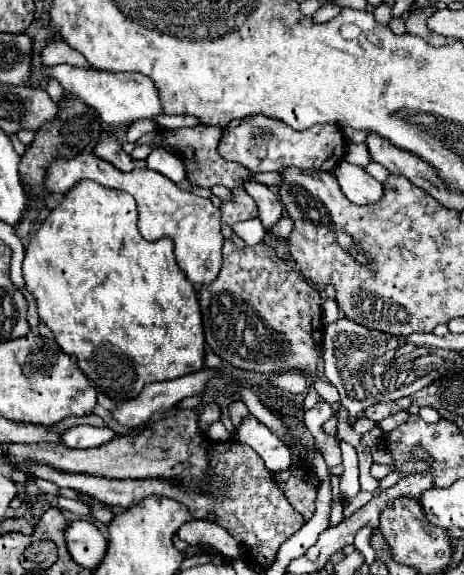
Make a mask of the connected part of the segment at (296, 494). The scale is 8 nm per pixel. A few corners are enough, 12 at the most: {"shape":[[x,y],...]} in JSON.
{"shape":[[290,448],[286,470],[272,472],[296,512],[310,520],[316,512],[318,474]]}

